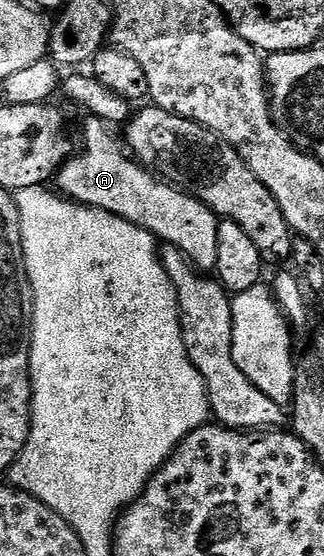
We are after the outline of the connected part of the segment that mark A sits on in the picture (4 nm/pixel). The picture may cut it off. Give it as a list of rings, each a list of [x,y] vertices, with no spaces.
[[[90,117],[87,122],[82,129],[82,150],[67,157],[56,174],[57,192],[78,205],[103,209],[136,227],[147,229],[159,242],[180,250],[195,269],[213,271],[220,218],[190,193],[162,180],[125,152],[122,154],[106,122],[98,117]]]

